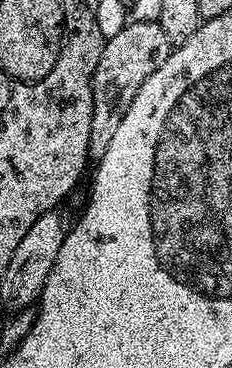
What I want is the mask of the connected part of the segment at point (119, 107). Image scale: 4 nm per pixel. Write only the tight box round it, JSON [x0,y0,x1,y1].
[89,20,174,161]

